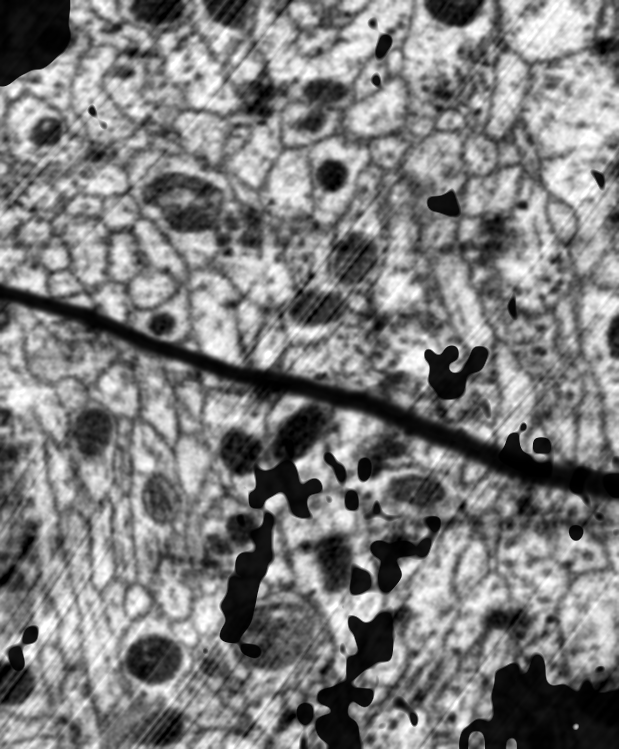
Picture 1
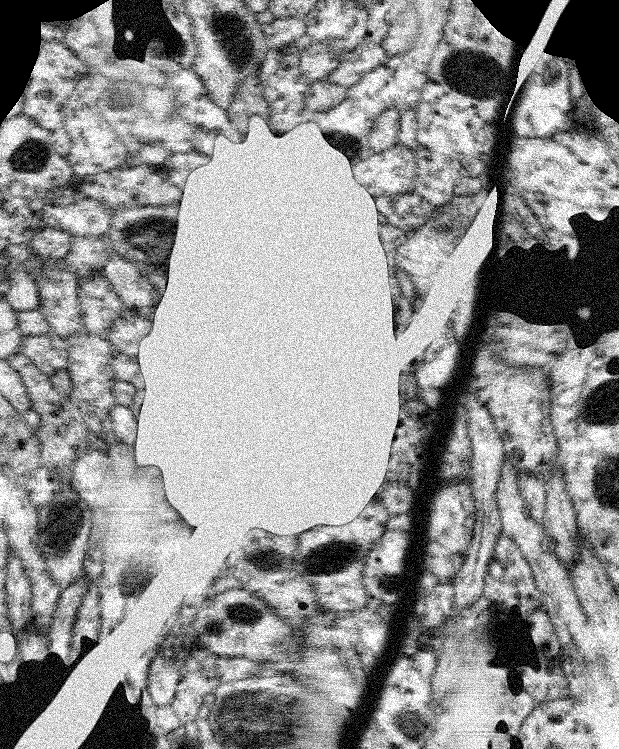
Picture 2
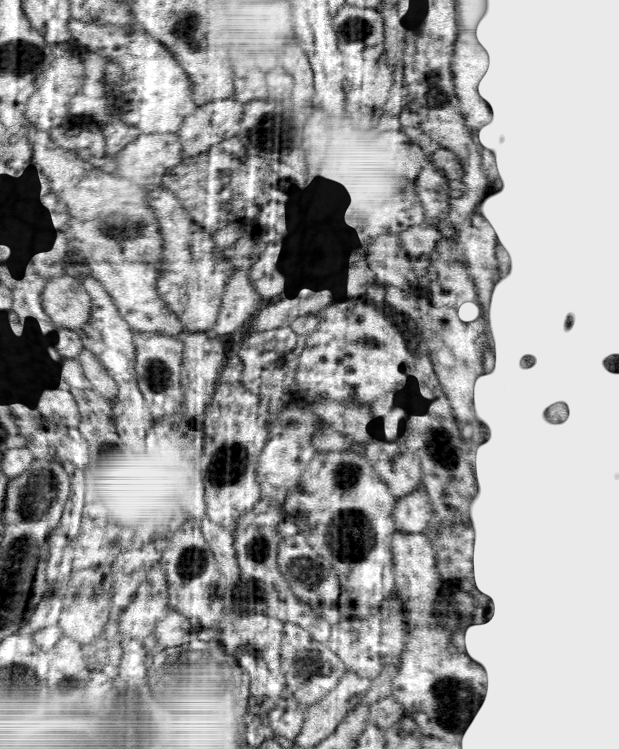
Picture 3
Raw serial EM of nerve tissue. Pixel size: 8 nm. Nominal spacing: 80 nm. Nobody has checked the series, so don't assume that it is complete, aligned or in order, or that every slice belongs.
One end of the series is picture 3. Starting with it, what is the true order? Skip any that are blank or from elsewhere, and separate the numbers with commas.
3, 1, 2

